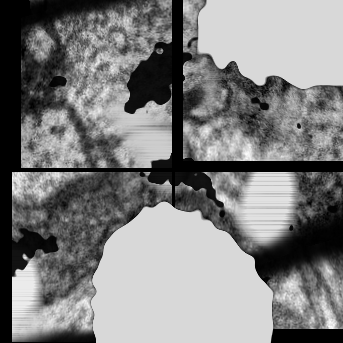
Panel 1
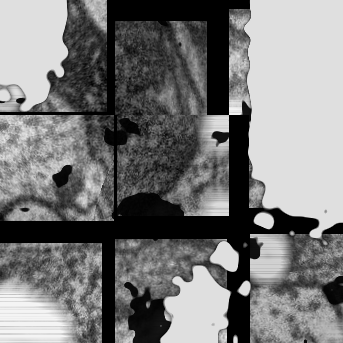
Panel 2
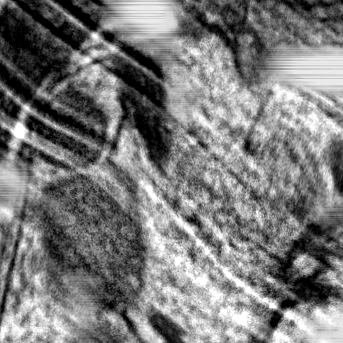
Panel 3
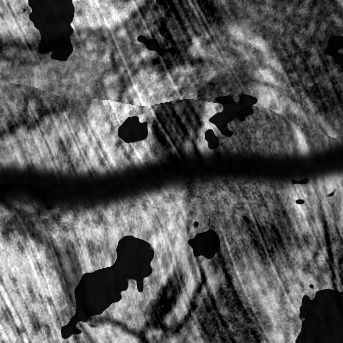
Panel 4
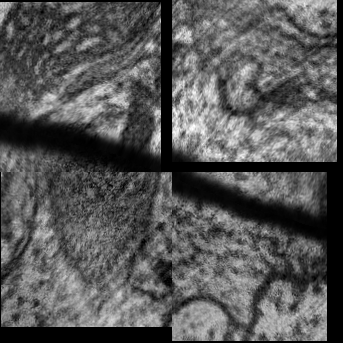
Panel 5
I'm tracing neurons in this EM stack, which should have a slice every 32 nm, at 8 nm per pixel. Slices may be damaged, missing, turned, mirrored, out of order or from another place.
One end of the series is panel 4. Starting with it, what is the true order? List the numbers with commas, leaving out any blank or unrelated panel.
4, 3, 1, 2, 5

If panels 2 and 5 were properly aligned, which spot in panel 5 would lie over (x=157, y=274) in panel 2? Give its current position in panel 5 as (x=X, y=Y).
(x=287, y=65)

